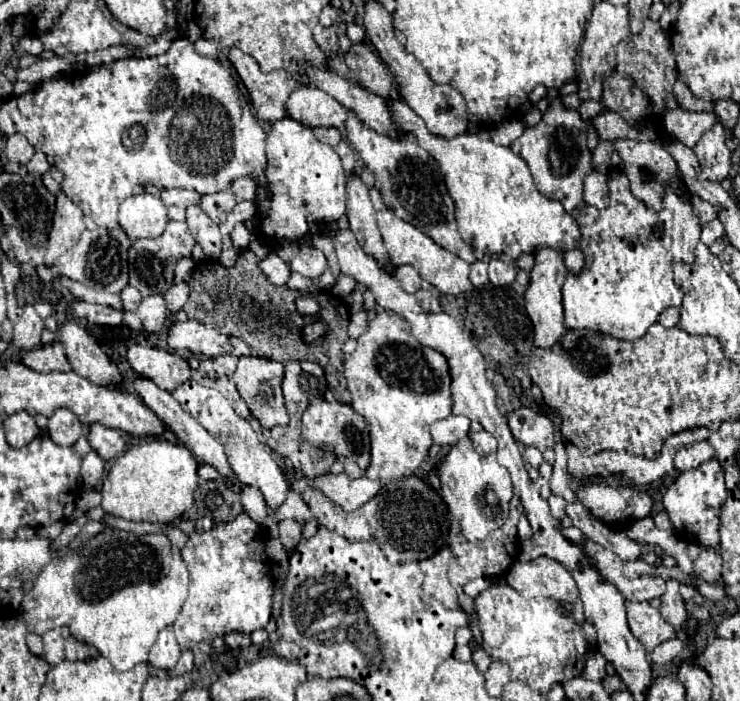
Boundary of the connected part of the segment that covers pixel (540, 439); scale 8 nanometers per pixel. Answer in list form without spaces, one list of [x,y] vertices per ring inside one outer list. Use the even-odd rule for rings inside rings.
[[[521,406],[507,414],[507,426],[513,438],[523,446],[533,446],[541,452],[553,448],[553,422],[543,412]]]

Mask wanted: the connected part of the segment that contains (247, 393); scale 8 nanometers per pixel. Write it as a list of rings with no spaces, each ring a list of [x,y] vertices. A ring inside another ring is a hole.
[[[243,356],[239,358],[237,370],[235,370],[235,384],[243,400],[247,402],[251,414],[257,418],[261,428],[273,428],[273,426],[287,426],[289,416],[285,412],[283,394],[281,394],[281,382],[284,378],[284,364],[267,360],[267,358],[255,358],[255,356]]]

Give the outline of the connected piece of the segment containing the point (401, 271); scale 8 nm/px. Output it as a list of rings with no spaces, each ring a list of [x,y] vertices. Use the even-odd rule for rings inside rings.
[[[397,266],[397,268],[393,268],[393,274],[395,274],[399,286],[403,286],[403,290],[407,290],[409,294],[419,290],[421,278],[419,278],[419,274],[411,266]]]

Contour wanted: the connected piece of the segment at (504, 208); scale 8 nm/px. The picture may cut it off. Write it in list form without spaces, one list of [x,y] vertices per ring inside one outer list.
[[[397,98],[397,100],[391,100],[389,104],[391,104],[395,128],[415,136],[419,146],[423,150],[427,150],[439,162],[439,168],[445,176],[447,190],[455,202],[455,220],[457,220],[457,230],[459,230],[463,242],[467,242],[471,248],[475,248],[483,254],[507,254],[513,260],[525,252],[535,252],[537,248],[543,248],[543,246],[553,248],[553,250],[579,248],[581,232],[579,232],[577,222],[573,220],[573,216],[569,212],[563,210],[559,200],[545,198],[543,194],[537,192],[533,178],[527,170],[527,164],[519,158],[519,154],[515,154],[511,148],[497,146],[491,140],[477,138],[473,134],[459,134],[455,138],[433,136],[425,128],[423,120],[403,100]]]

